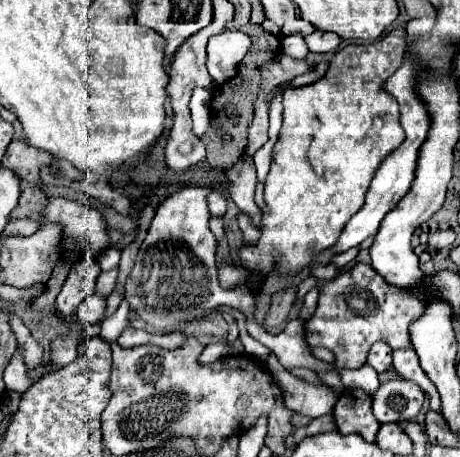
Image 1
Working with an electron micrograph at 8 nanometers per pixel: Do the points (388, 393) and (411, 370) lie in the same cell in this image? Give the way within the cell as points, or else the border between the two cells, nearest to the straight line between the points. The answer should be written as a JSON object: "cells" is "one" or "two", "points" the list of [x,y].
{"cells":"two","points":[[396,377],[408,381],[413,381],[414,383],[416,383],[418,387],[420,387],[420,389],[422,389],[422,391],[425,393],[425,396]]}

